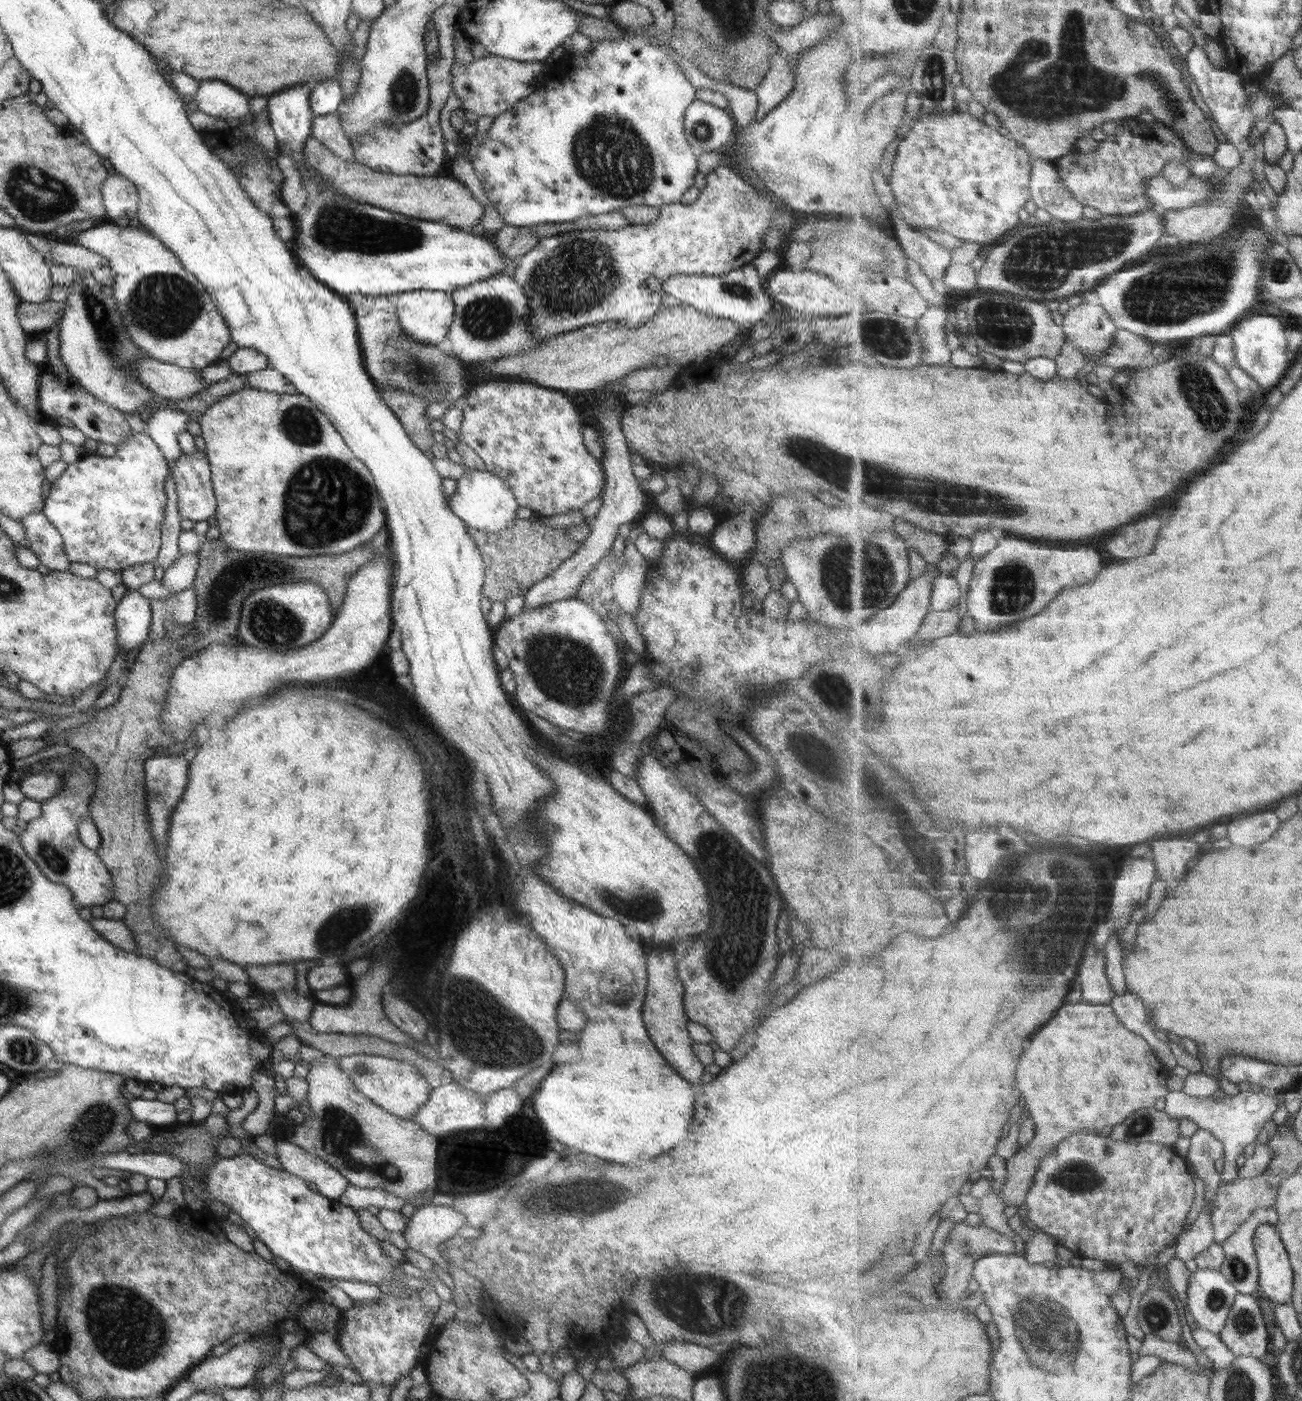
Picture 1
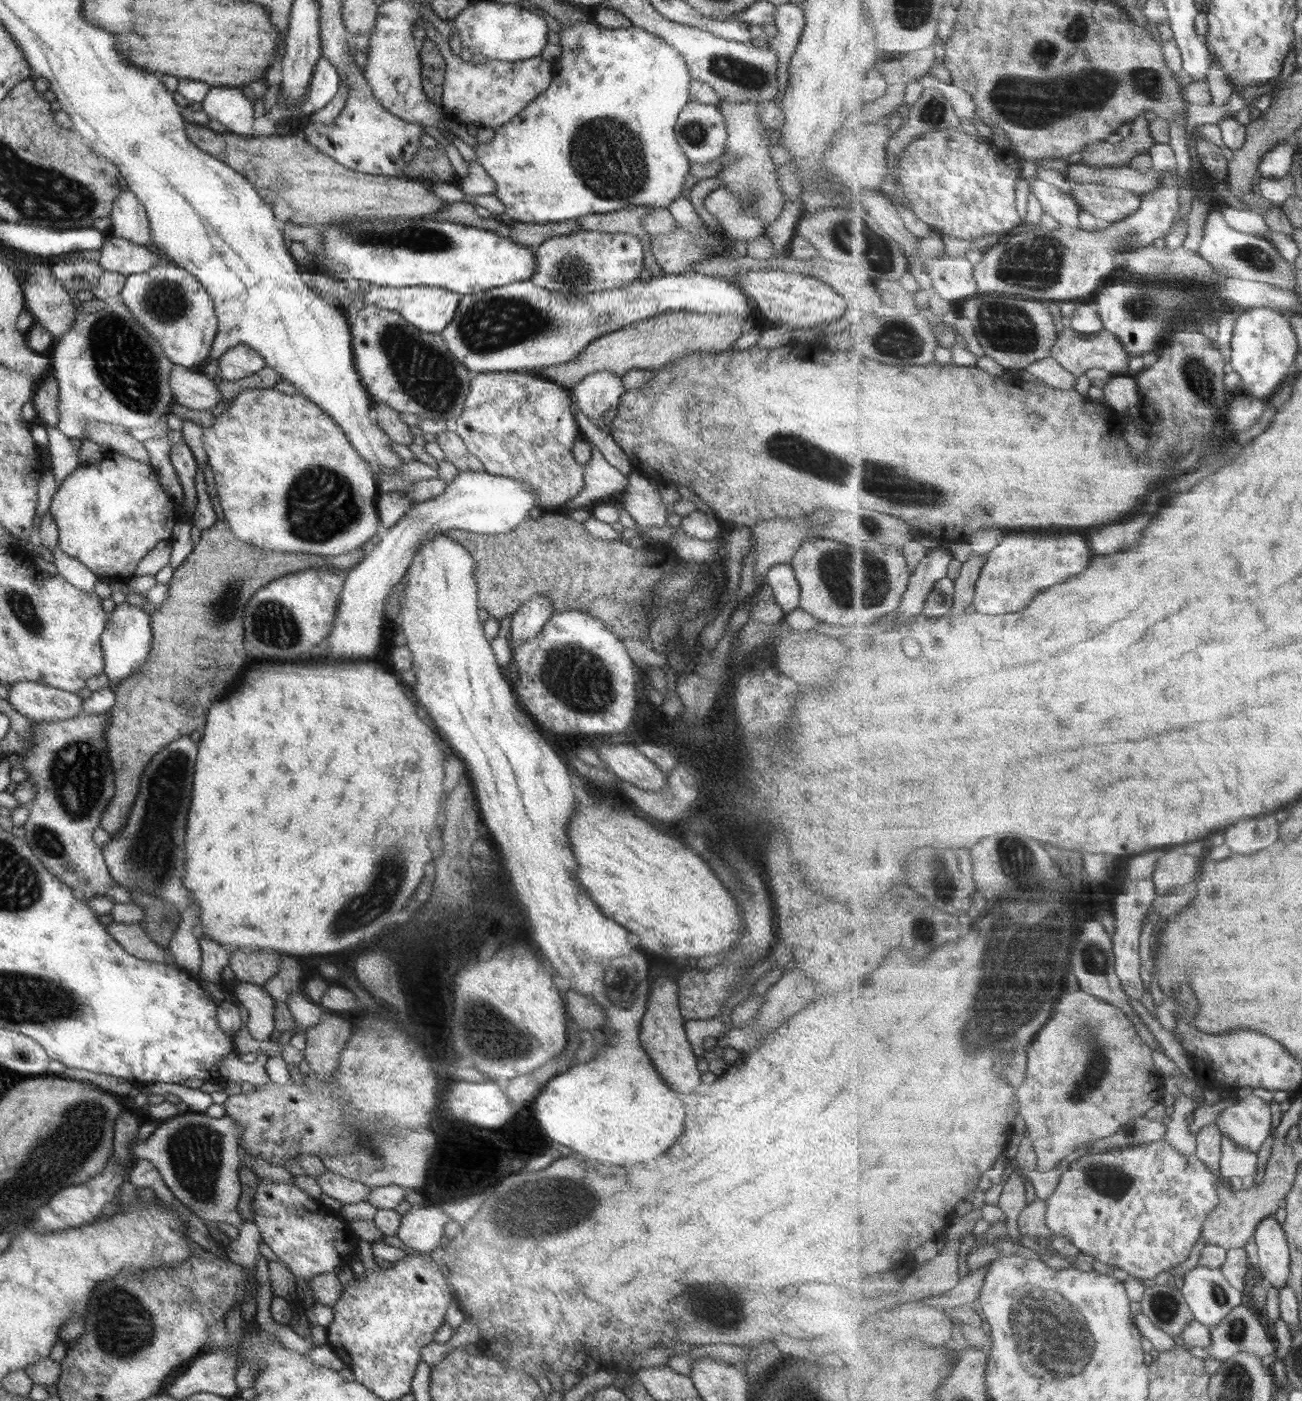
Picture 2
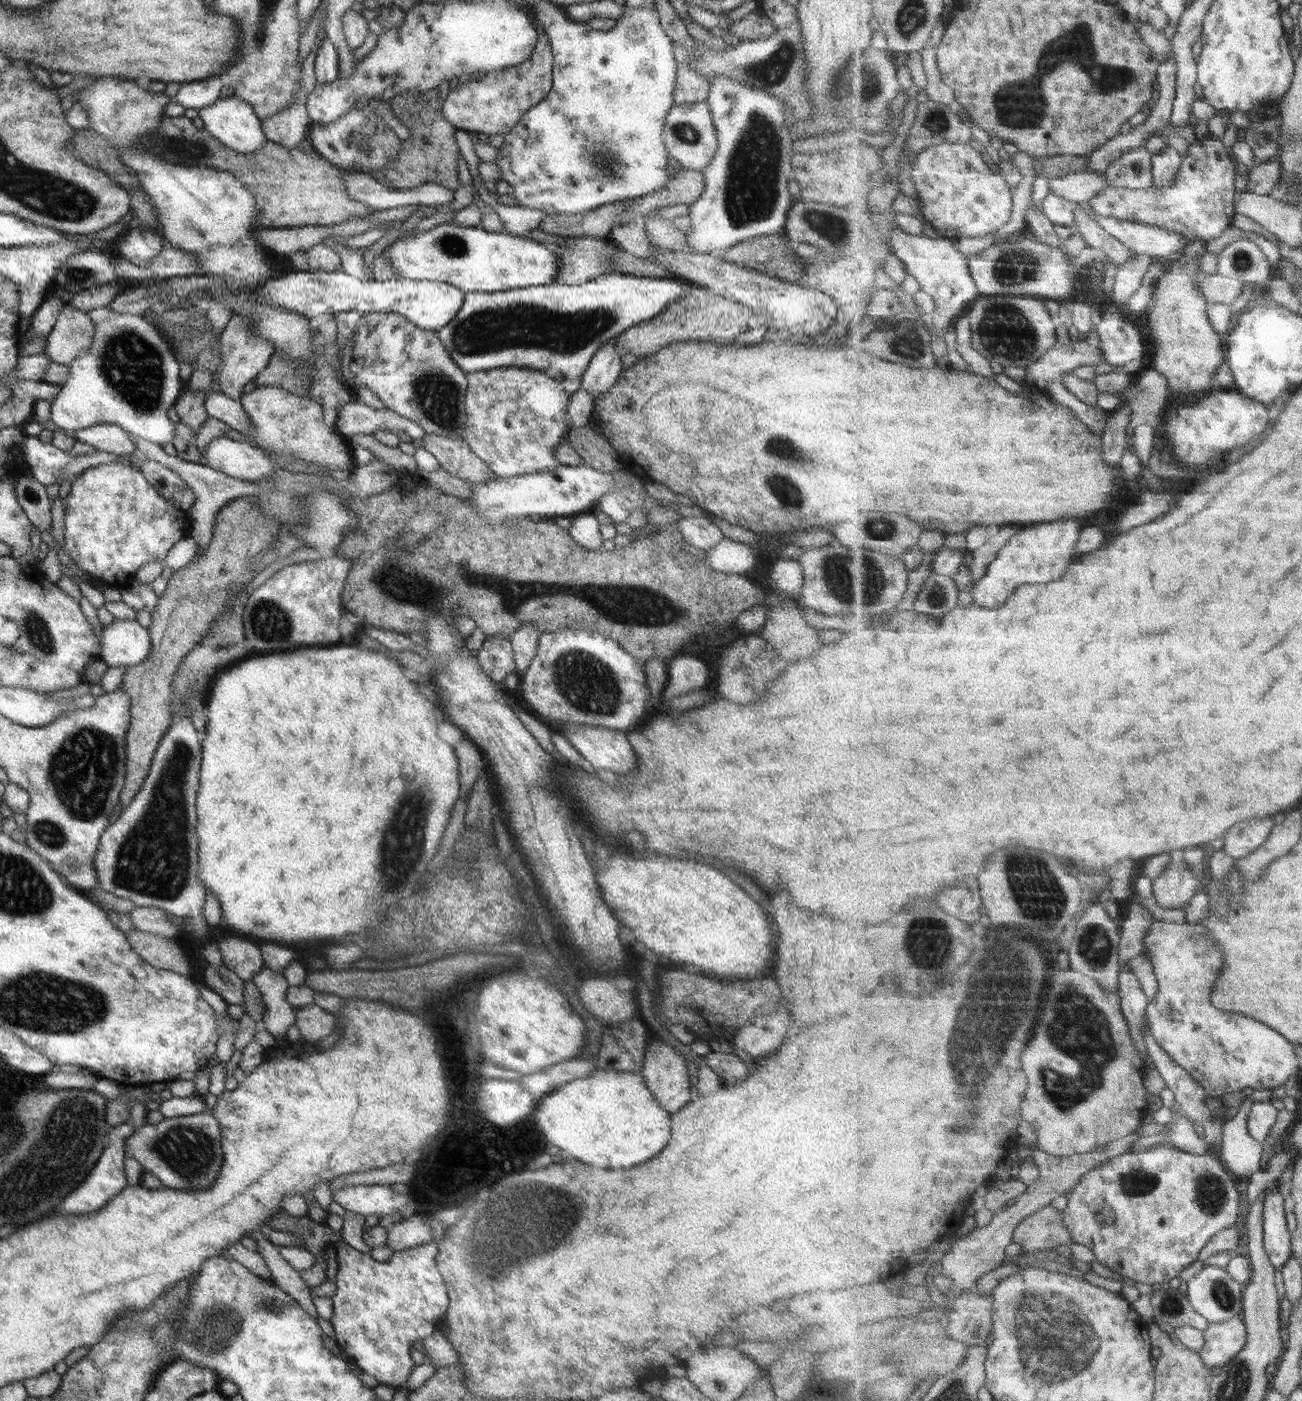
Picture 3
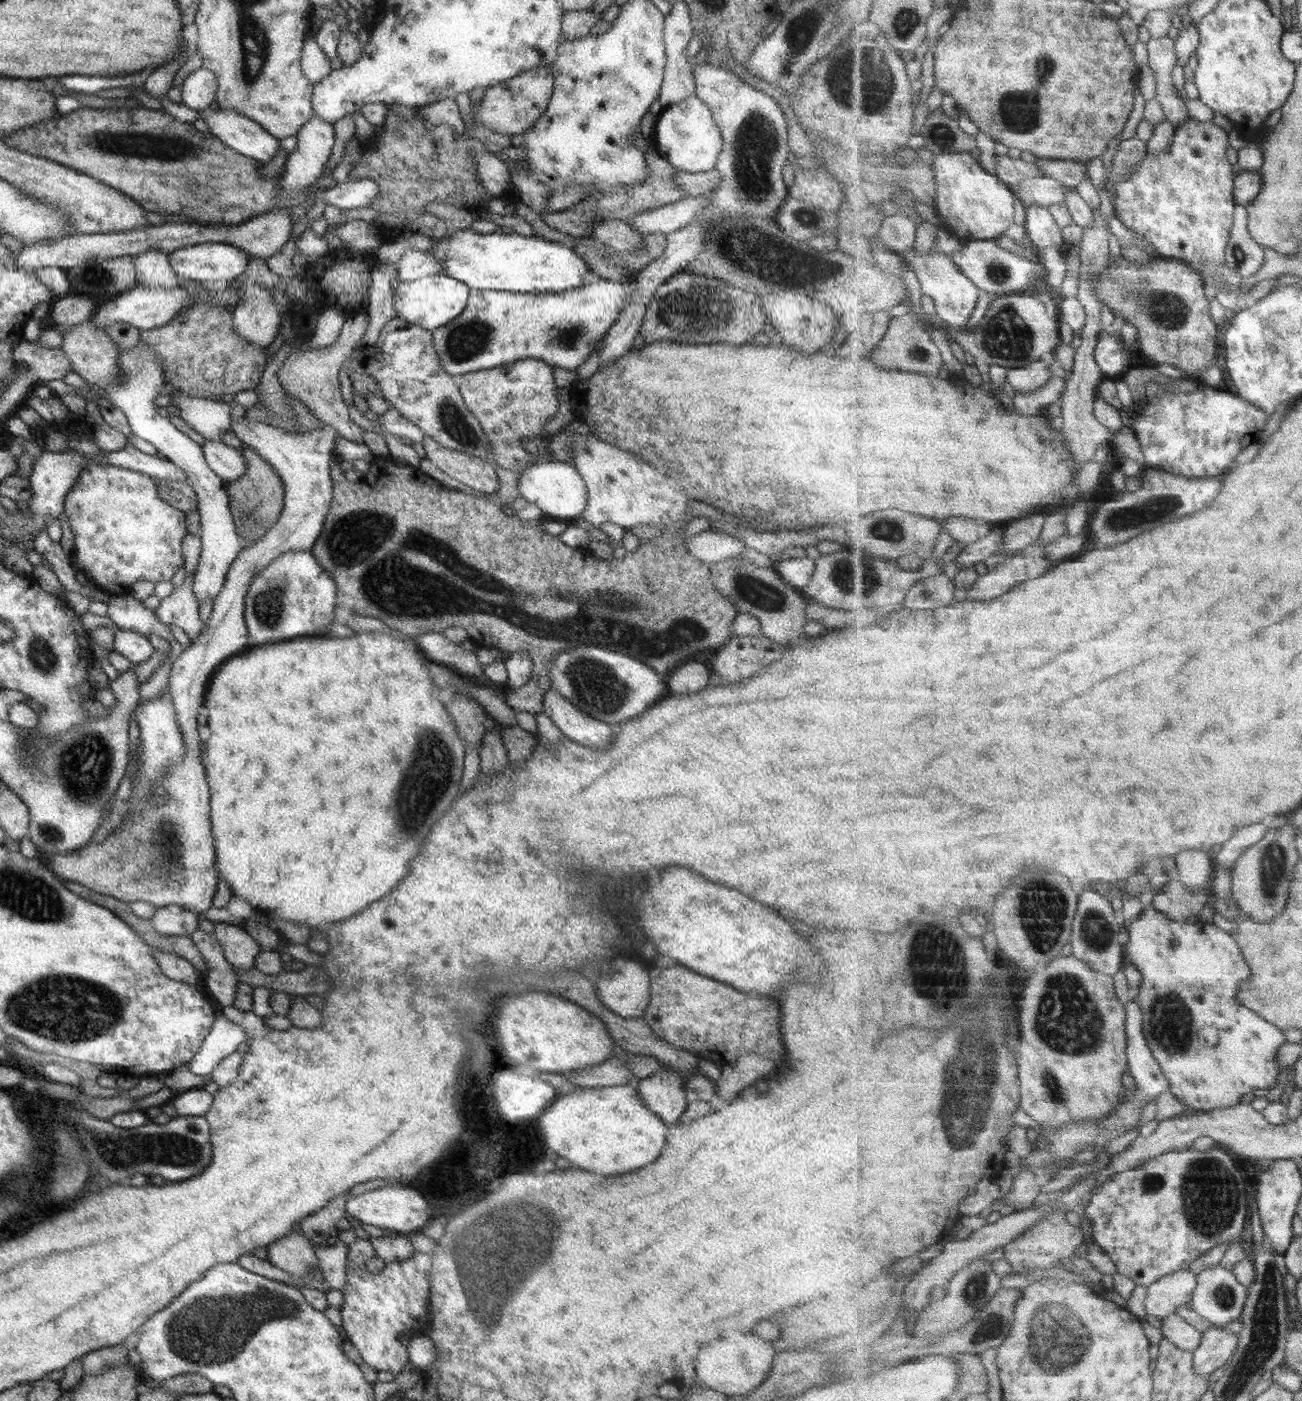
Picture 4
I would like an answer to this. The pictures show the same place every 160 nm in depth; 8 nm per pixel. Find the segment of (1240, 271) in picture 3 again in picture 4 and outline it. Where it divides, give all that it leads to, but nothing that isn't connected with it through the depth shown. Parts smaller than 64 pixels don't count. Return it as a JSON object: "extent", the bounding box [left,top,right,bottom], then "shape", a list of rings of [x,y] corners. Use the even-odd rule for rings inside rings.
{"extent":[1226,205,1266,277],"shape":[[[1238,205],[1234,212],[1234,225],[1226,248],[1228,265],[1244,277],[1259,272],[1265,262],[1266,250],[1251,236],[1248,229],[1248,210]]]}

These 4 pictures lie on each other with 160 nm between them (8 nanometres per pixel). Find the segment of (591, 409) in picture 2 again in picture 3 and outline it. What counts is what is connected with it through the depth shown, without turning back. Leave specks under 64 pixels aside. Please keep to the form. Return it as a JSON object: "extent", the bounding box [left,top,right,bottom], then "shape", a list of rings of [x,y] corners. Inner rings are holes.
{"extent":[580,337,622,402],"shape":[[[611,337],[601,348],[598,348],[588,362],[580,380],[580,387],[589,393],[591,402],[599,398],[615,382],[622,369],[620,354],[616,349],[615,337]]]}

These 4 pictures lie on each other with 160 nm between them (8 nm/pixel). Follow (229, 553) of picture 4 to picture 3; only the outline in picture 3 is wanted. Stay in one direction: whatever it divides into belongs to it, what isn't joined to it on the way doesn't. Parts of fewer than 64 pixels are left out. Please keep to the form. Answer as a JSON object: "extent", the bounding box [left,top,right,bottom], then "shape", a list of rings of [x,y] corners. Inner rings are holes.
{"extent":[49,313,181,446],"shape":[[[114,313],[110,319],[99,321],[94,325],[92,343],[88,350],[65,366],[68,368],[66,381],[58,386],[59,393],[50,403],[49,421],[57,428],[74,433],[75,430],[99,423],[115,425],[127,434],[160,446],[174,438],[174,424],[169,421],[166,412],[178,398],[181,385],[178,362],[161,332],[145,318],[135,314]]]}

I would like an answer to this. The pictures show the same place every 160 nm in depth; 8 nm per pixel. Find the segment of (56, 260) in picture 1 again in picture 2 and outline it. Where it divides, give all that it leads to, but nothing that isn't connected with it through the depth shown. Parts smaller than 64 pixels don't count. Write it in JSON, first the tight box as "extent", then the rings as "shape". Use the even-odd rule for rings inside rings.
{"extent":[95,233,161,277],"shape":[[[107,233],[99,251],[101,256],[95,261],[98,266],[124,277],[151,270],[161,255],[152,248],[133,244],[110,233]]]}

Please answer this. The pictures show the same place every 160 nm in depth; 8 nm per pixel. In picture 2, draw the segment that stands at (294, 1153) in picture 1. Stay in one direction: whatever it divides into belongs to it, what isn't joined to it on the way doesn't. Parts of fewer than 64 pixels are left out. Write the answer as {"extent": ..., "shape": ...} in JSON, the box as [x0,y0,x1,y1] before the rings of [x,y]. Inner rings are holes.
{"extent":[315,1170,370,1205],"shape":[[[324,1170],[315,1181],[319,1184],[323,1194],[327,1194],[329,1198],[335,1198],[341,1205],[365,1203],[370,1193],[370,1188],[363,1183],[347,1180],[328,1170]]]}

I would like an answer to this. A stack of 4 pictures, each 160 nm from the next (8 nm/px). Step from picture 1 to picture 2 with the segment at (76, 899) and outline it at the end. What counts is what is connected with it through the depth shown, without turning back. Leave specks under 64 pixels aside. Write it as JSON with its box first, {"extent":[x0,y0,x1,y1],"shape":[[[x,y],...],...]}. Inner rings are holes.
{"extent":[12,712,131,904],"shape":[[[107,712],[90,715],[81,713],[67,720],[32,723],[28,749],[20,756],[13,754],[12,758],[15,767],[20,767],[25,772],[26,781],[31,783],[35,791],[31,802],[27,804],[27,818],[22,824],[25,830],[23,839],[29,845],[33,856],[43,863],[47,872],[67,885],[74,892],[76,899],[87,902],[97,896],[107,896],[115,903],[128,904],[131,903],[128,892],[111,880],[102,857],[102,849],[93,842],[93,831],[100,826],[102,812],[115,792],[108,746],[104,739],[107,725]]]}

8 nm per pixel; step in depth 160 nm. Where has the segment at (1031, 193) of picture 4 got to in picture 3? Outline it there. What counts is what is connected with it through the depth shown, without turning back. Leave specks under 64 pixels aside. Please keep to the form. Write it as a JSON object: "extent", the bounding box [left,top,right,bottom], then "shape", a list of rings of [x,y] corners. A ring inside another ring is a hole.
{"extent":[1050,169,1111,204],"shape":[[[1087,169],[1068,176],[1052,177],[1050,190],[1073,204],[1086,204],[1100,191],[1111,189],[1105,172]]]}

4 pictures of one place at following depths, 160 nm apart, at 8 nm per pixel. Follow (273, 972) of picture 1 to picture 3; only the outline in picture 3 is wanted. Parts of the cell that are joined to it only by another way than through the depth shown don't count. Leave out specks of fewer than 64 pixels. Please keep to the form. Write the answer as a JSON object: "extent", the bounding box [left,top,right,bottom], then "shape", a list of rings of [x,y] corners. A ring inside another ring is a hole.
{"extent":[215,934,265,981],"shape":[[[221,934],[215,941],[223,964],[242,981],[249,981],[261,967],[265,966],[258,947],[240,936]]]}

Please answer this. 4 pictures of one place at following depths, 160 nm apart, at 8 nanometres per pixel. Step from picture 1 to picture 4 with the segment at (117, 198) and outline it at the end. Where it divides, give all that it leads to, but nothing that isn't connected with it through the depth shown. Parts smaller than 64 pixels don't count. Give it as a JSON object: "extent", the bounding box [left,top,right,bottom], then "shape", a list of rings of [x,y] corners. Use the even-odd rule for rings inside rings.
{"extent":[133,249,182,290],"shape":[[[148,249],[133,256],[137,285],[171,290],[182,285],[178,276],[170,269],[166,253]]]}

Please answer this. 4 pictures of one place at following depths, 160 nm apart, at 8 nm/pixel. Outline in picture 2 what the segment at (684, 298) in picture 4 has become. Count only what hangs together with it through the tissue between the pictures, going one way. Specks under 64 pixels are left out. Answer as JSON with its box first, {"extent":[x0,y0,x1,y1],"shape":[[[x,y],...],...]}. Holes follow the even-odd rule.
{"extent":[533,310,745,391],"shape":[[[666,310],[651,318],[644,318],[629,326],[608,332],[594,340],[574,360],[538,368],[533,374],[541,376],[564,390],[570,391],[582,378],[597,371],[609,371],[621,378],[629,369],[655,370],[669,361],[678,359],[691,352],[708,351],[720,353],[734,347],[735,340],[741,336],[741,326],[745,316],[737,313],[704,315],[695,311]]]}

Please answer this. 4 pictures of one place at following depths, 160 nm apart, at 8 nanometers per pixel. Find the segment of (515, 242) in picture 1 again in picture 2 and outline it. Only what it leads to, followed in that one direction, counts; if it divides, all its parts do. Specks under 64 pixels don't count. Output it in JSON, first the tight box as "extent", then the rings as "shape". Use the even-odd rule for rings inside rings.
{"extent":[508,219,579,251],"shape":[[[574,219],[547,224],[515,222],[511,225],[508,239],[533,251],[538,245],[548,238],[569,236],[579,230],[579,227],[575,228]]]}

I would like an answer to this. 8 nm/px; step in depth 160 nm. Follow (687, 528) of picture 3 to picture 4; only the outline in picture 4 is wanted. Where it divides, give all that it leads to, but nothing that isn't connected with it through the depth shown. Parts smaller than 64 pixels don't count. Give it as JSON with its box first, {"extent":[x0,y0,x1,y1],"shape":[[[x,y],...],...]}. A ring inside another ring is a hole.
{"extent":[684,528,744,565],"shape":[[[712,528],[685,538],[684,545],[691,556],[705,565],[734,558],[744,549],[742,542]]]}

